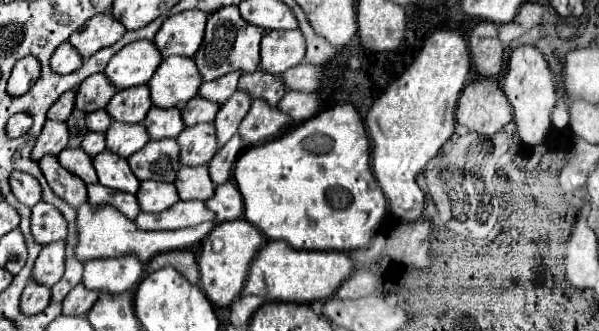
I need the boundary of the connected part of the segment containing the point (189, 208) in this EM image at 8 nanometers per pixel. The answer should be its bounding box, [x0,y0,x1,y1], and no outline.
[135,200,213,230]

